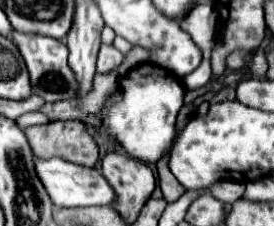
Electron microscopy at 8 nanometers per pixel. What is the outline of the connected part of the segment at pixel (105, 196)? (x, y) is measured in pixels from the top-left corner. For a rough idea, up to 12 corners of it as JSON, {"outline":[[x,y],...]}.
{"outline":[[33,159],[57,207],[111,205],[97,169],[65,159]]}

